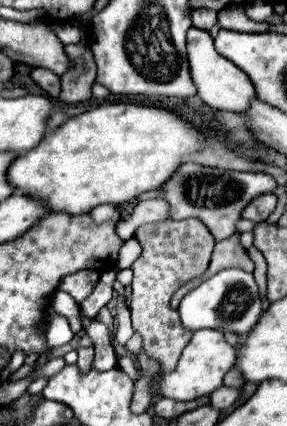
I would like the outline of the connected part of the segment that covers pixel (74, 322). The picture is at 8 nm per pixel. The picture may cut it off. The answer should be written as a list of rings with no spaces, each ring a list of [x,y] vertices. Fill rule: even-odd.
[[[58,290],[56,296],[52,298],[52,308],[58,314],[64,314],[70,322],[70,328],[74,334],[78,334],[82,330],[82,320],[80,320],[80,306],[74,302],[74,298],[68,292]]]

